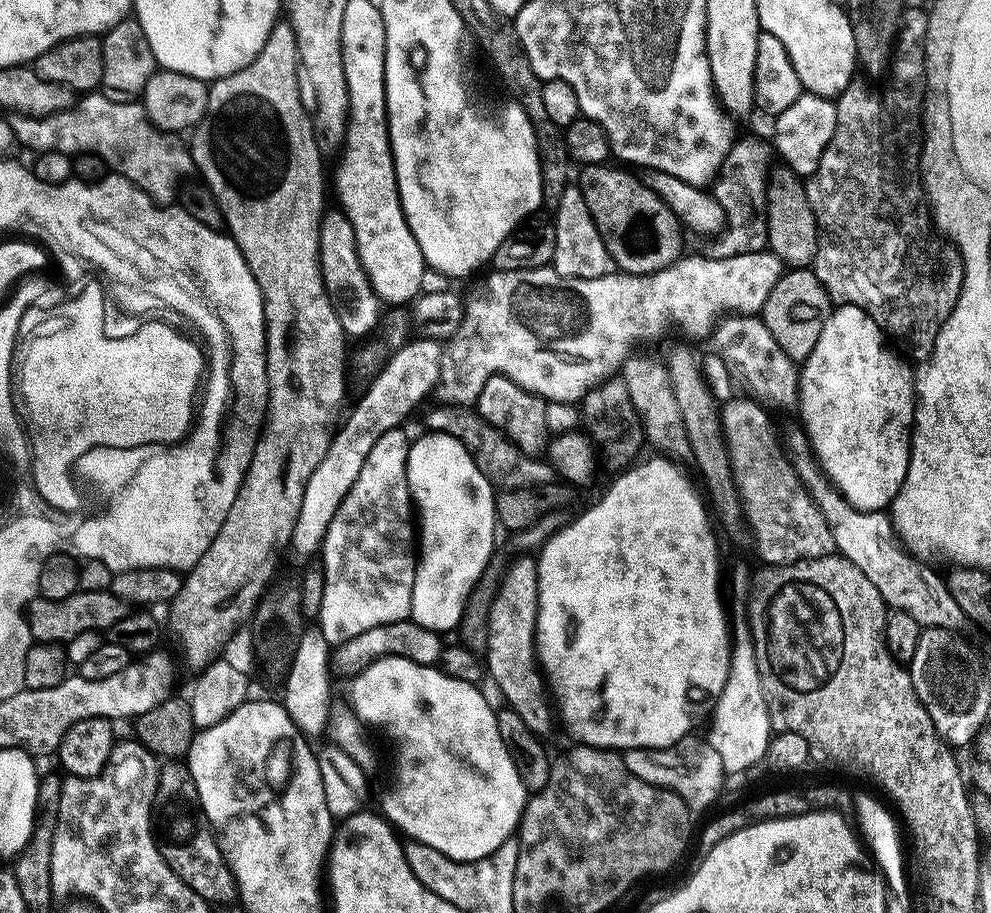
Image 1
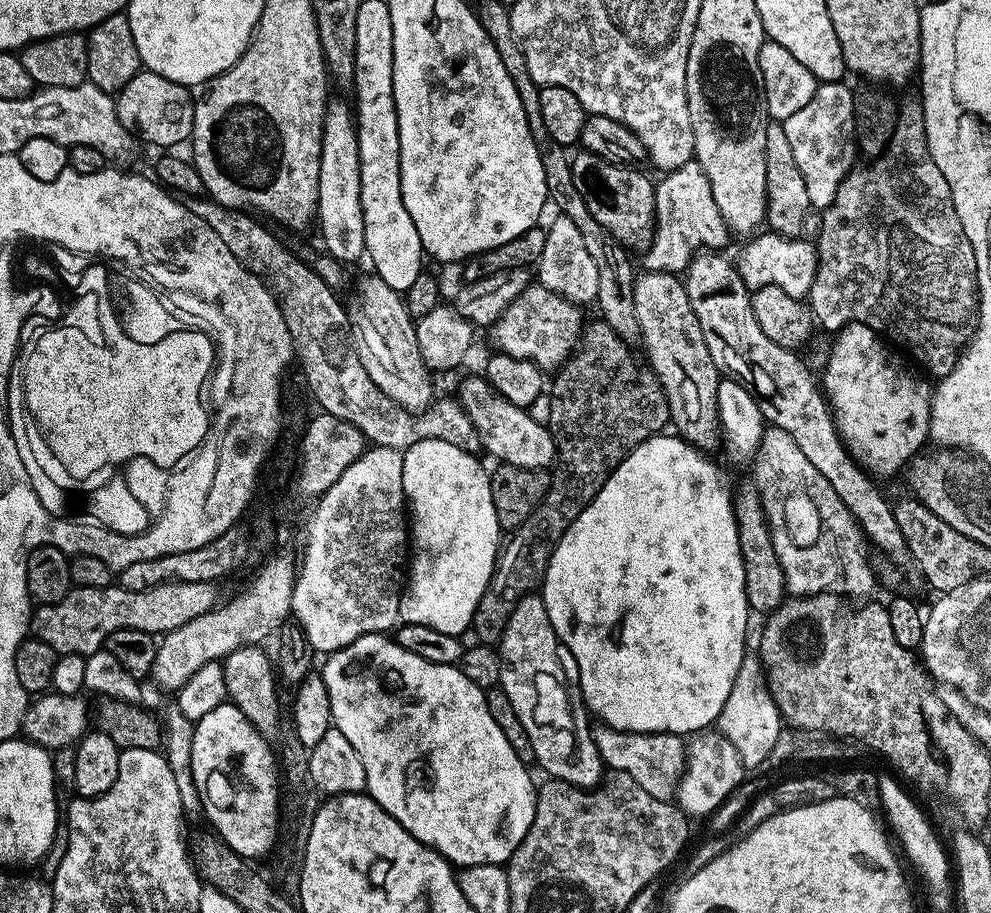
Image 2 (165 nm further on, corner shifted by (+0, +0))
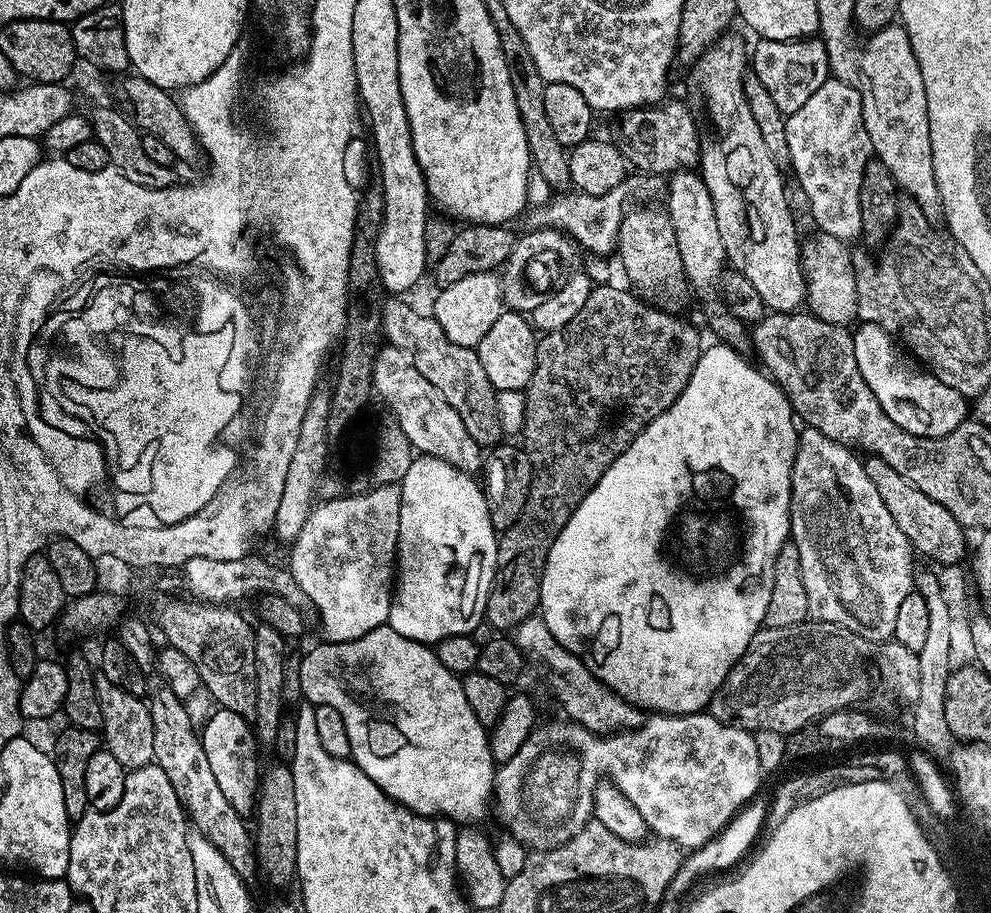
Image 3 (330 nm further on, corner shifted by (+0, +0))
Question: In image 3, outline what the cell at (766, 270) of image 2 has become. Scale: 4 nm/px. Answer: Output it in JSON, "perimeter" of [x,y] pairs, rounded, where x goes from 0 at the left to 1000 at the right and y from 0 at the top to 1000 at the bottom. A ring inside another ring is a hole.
{"perimeter":[[[827,254],[819,264],[809,272],[809,288],[811,290],[811,309],[813,312],[813,333],[820,346],[829,348],[839,355],[859,356],[859,350],[865,349],[864,332],[864,292],[860,286],[862,276],[851,263],[838,256]]]}

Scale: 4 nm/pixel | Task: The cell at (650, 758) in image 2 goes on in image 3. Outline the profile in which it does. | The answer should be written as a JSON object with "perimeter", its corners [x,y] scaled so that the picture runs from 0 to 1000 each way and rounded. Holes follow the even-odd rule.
{"perimeter":[[[544,674],[531,677],[519,690],[519,700],[525,714],[534,723],[542,723],[549,731],[549,740],[557,752],[563,770],[569,774],[568,783],[579,793],[586,793],[591,800],[602,804],[625,804],[631,800],[645,797],[648,792],[647,777],[634,768],[618,755],[613,754],[600,738],[585,724],[575,712],[571,712],[555,694],[551,681]]]}

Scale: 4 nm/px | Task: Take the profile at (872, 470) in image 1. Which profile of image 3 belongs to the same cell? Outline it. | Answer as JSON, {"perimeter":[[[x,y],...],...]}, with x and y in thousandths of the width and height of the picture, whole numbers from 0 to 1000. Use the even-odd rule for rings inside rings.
{"perimeter":[[[885,355],[867,356],[868,360],[860,364],[862,392],[866,392],[866,405],[874,416],[874,423],[886,438],[886,445],[902,462],[923,478],[947,480],[959,475],[969,463],[978,459],[979,438],[963,423],[955,423],[941,407],[922,396],[921,391]]]}

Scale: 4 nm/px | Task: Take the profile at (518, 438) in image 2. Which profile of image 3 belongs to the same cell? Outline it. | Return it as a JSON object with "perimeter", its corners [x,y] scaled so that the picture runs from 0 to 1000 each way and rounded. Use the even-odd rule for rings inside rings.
{"perimeter":[[[402,324],[388,327],[384,355],[386,369],[395,380],[411,383],[419,404],[458,446],[471,475],[481,487],[485,491],[499,490],[508,474],[503,453],[503,430],[492,415],[480,383],[462,379],[450,370],[440,349],[433,343],[418,340],[406,329],[409,327]]]}

